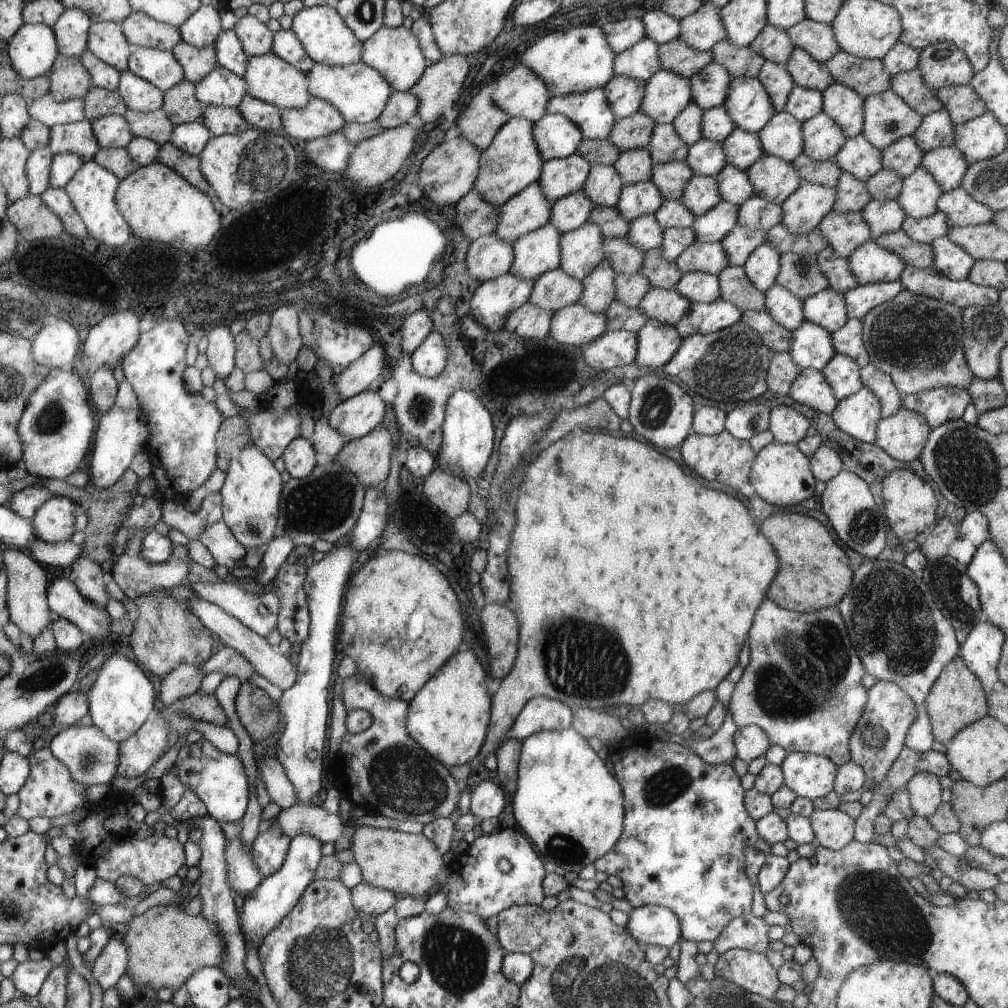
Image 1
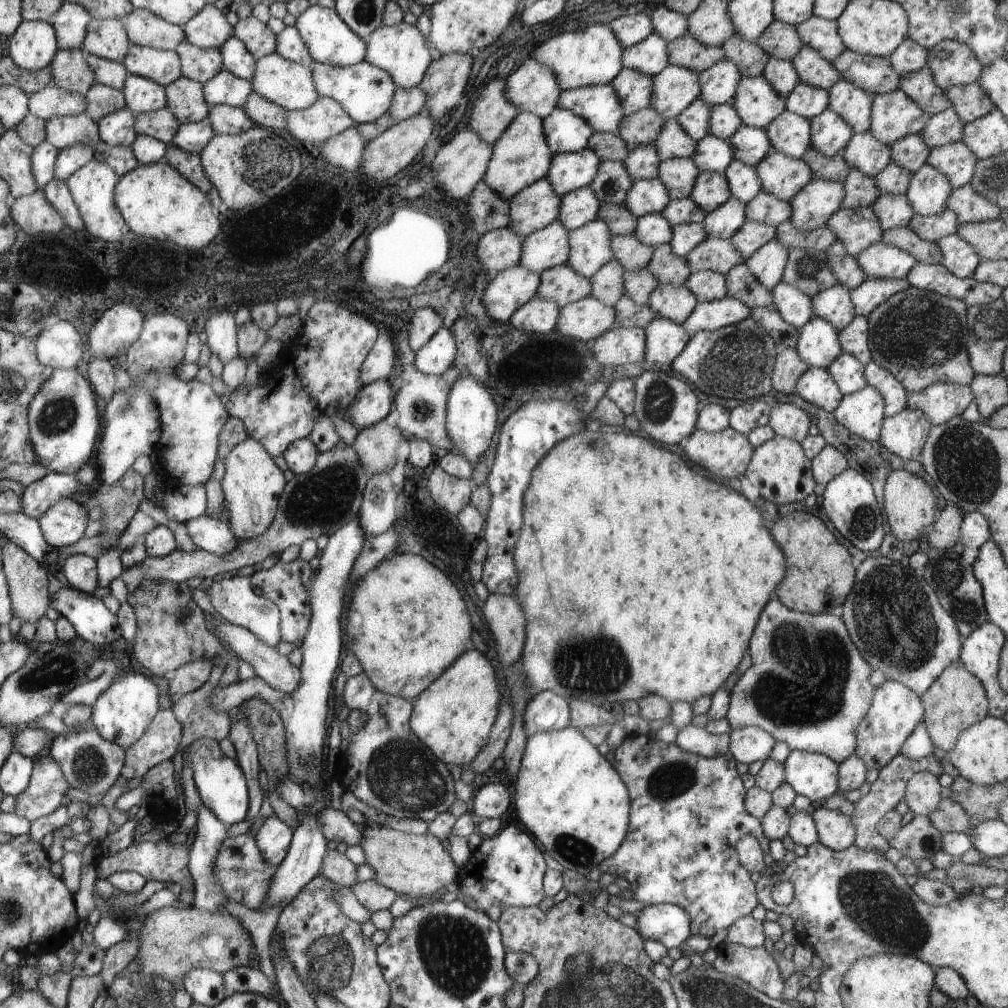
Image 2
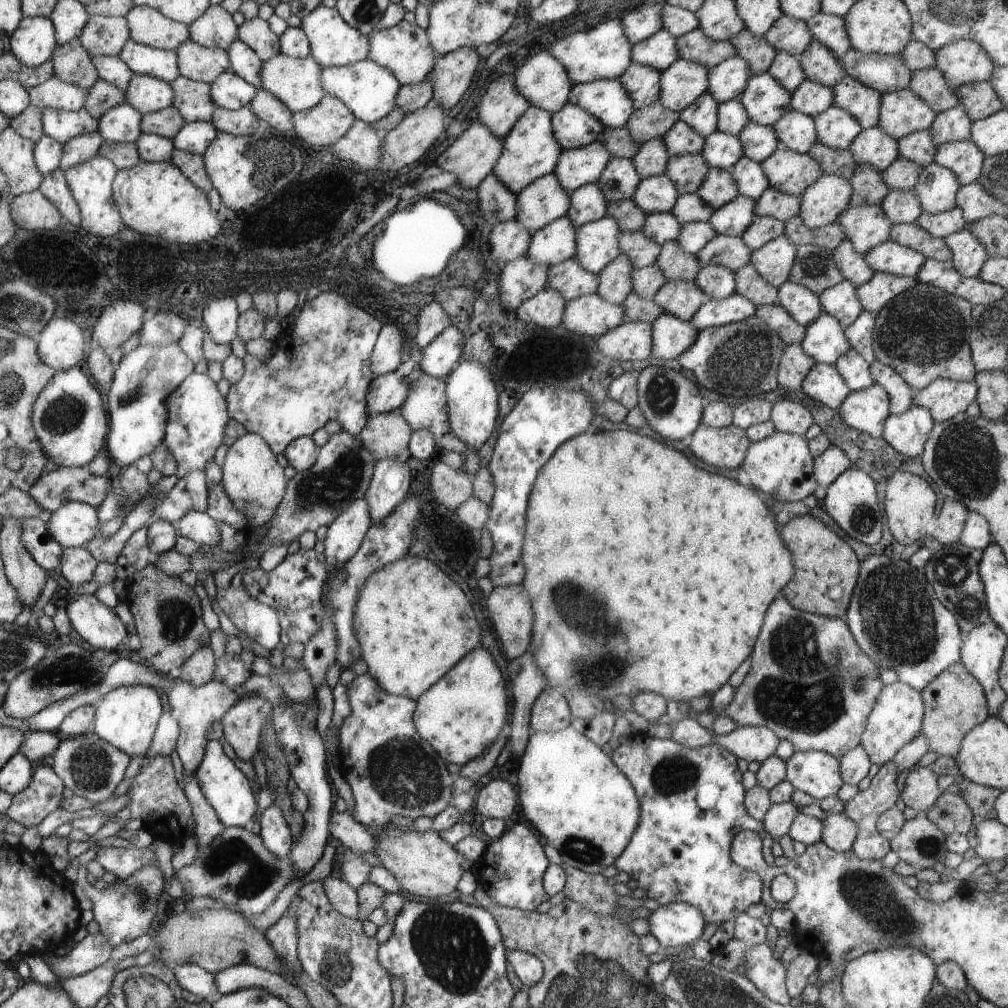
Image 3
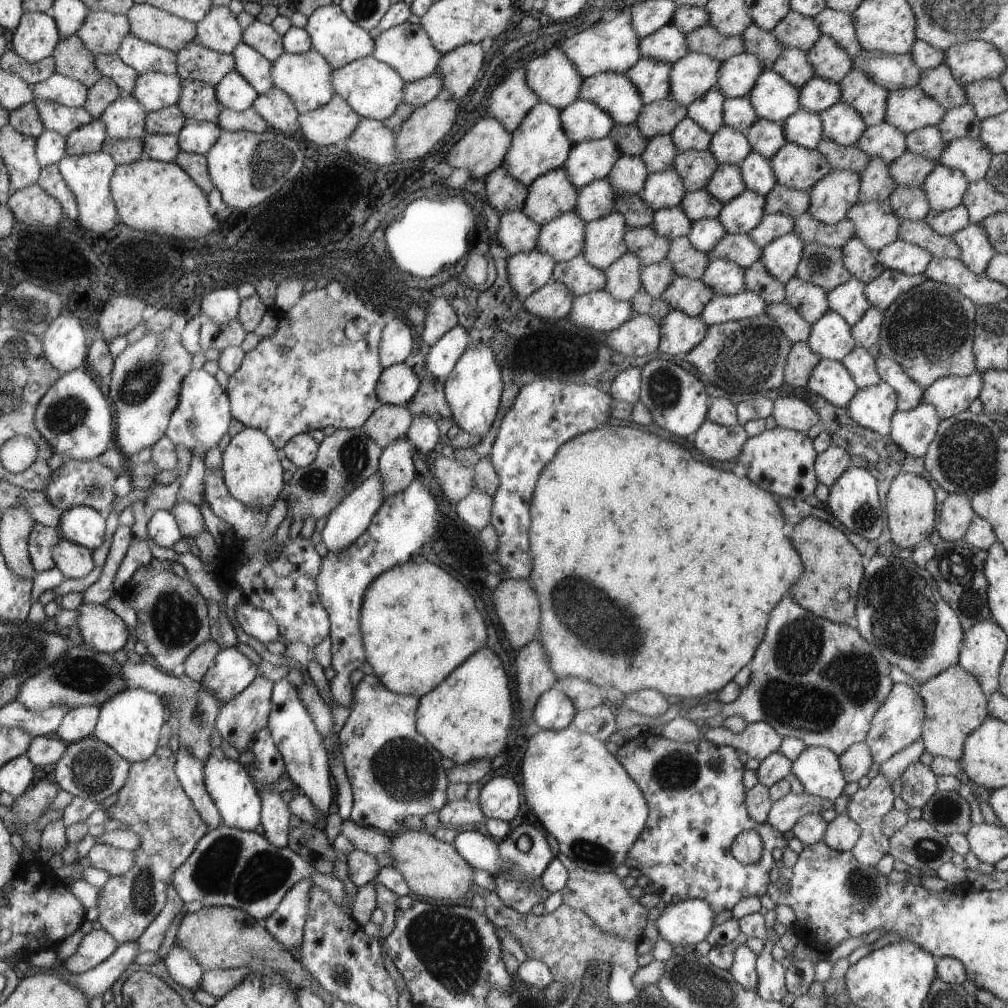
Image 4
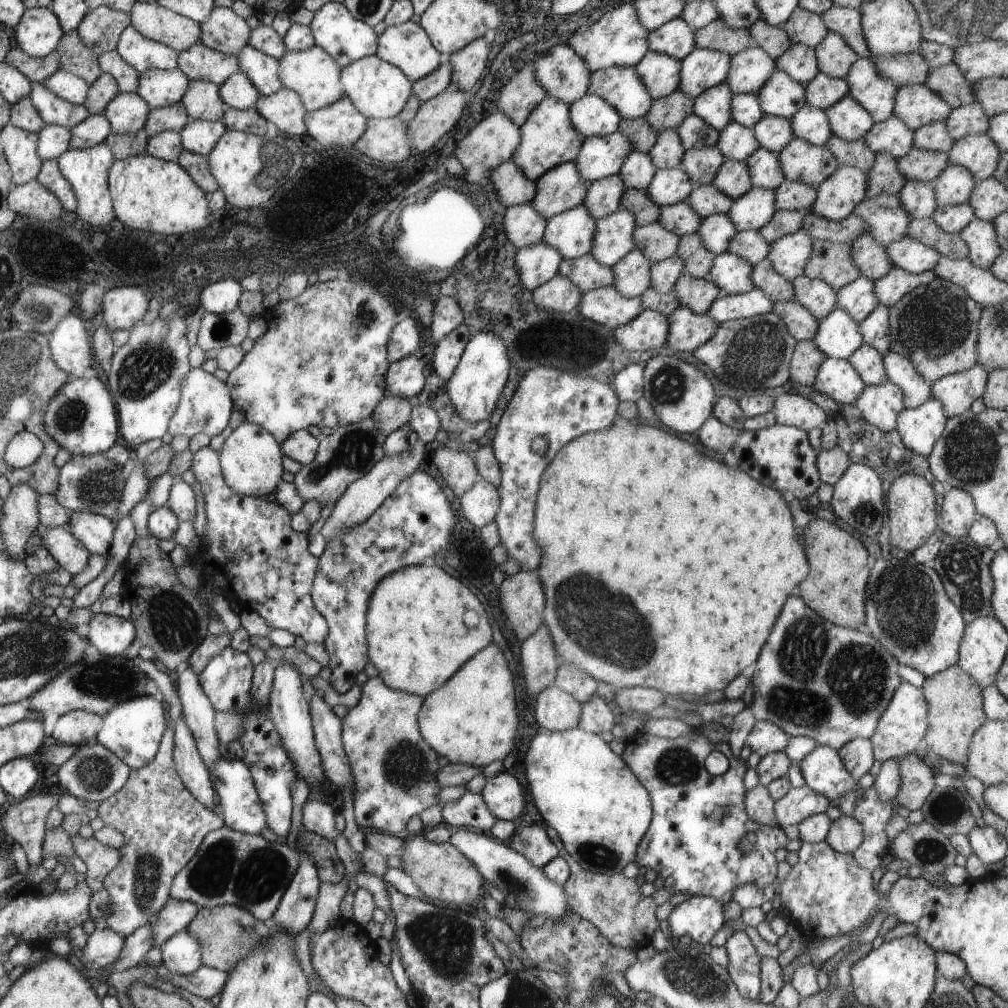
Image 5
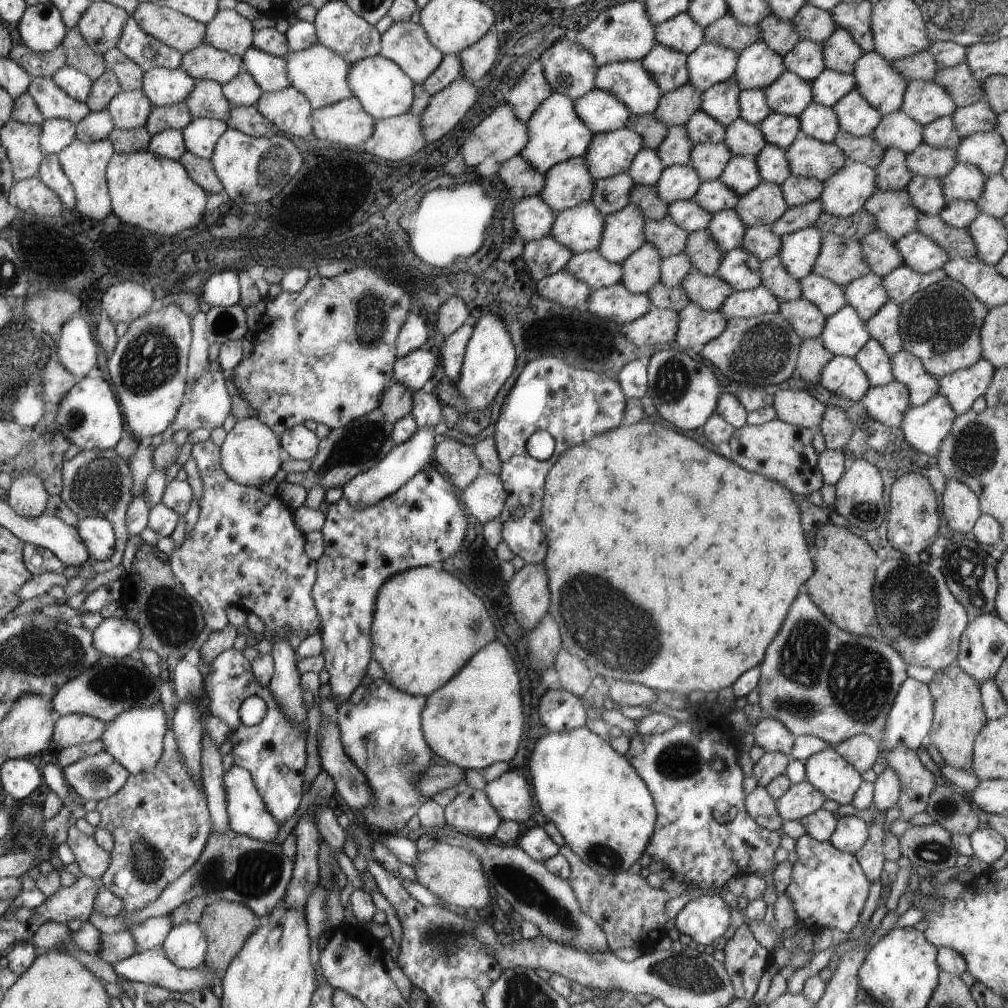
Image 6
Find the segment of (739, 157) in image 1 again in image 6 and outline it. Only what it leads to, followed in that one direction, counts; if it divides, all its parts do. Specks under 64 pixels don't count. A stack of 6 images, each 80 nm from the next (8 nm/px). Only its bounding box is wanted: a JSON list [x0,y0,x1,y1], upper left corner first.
[757,112,801,151]

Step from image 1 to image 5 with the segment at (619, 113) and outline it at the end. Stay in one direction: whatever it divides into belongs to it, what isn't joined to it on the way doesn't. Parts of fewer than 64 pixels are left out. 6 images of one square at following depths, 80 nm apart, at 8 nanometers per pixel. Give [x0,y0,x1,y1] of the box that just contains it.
[633,50,681,100]

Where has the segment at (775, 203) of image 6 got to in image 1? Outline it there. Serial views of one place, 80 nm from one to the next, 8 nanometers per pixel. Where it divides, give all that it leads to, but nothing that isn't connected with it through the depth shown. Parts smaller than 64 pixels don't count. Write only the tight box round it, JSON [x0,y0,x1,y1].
[692,201,738,242]

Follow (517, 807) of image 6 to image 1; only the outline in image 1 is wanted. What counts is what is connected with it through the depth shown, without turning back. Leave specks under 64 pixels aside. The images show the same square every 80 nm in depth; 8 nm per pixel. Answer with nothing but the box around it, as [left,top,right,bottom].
[470,782,506,820]

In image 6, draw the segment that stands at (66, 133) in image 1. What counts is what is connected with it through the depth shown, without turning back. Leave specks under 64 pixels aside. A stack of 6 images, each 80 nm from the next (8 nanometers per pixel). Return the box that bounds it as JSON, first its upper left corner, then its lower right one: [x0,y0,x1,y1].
[27,77,89,123]

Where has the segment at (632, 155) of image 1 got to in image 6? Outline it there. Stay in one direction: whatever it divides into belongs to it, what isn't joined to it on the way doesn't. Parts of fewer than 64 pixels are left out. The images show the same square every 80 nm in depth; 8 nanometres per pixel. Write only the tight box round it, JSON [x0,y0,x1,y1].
[657,125,693,167]

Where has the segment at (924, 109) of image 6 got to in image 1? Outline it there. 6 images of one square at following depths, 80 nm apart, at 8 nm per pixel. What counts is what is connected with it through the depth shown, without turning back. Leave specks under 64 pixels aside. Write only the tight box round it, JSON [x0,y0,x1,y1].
[862,90,922,151]

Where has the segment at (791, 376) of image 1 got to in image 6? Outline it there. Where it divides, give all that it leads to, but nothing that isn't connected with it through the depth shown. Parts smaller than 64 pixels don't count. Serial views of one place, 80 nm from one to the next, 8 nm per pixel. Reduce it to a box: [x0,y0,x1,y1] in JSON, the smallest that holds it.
[795,338,833,384]

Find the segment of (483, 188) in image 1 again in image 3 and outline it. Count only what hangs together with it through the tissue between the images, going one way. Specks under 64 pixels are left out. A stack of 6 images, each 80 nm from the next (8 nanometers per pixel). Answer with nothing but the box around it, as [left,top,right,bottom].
[493,105,564,194]

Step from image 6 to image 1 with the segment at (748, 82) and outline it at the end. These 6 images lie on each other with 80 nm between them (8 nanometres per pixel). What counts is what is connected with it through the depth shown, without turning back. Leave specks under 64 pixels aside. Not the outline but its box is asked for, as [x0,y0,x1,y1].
[690,62,733,111]

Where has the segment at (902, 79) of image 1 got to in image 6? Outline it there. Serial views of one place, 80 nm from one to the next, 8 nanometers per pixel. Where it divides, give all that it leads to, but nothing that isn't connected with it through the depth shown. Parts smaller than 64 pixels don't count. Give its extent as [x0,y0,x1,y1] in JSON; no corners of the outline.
[933,63,984,108]

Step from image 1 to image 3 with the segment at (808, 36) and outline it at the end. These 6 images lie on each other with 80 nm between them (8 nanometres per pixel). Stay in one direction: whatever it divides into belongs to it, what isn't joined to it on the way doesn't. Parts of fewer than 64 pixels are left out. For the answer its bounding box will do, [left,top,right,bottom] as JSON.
[806,12,852,56]

